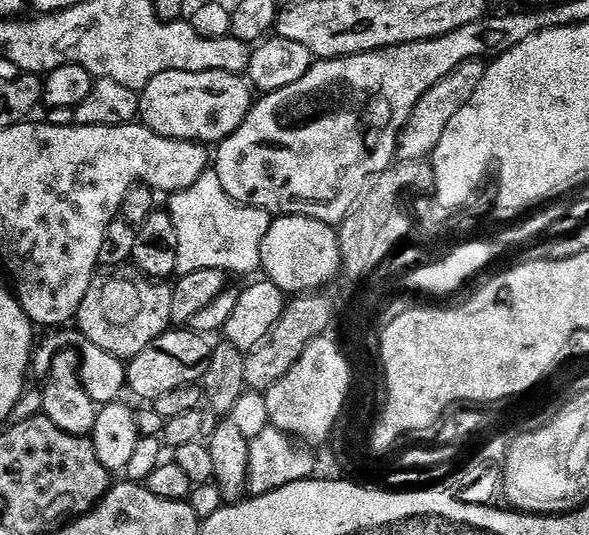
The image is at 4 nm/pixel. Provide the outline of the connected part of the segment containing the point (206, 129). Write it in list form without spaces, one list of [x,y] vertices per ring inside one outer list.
[[[162,71],[139,90],[139,120],[150,131],[175,141],[219,143],[240,126],[254,104],[249,86],[240,81],[239,76],[218,71]]]

